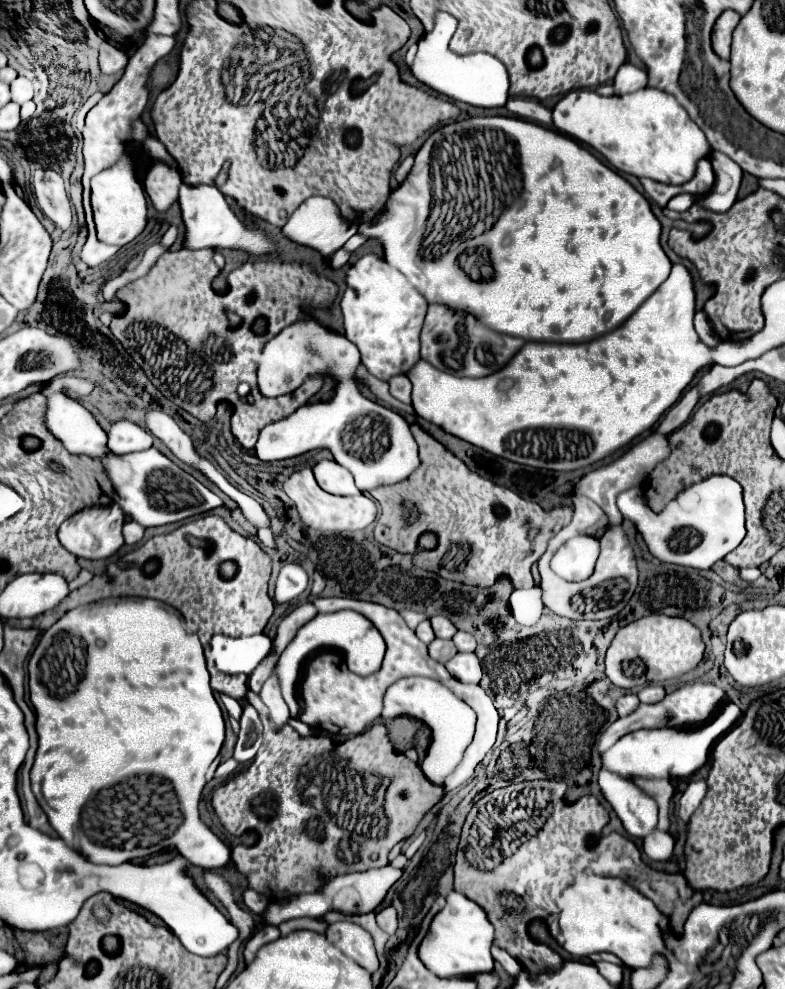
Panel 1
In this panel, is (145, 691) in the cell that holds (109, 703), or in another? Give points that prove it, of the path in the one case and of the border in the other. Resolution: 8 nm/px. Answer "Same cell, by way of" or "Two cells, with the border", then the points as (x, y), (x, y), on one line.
Same cell, by way of (126, 696)

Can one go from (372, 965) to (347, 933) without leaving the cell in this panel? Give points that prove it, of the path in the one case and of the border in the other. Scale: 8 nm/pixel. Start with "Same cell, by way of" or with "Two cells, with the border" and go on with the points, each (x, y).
Same cell, by way of (360, 939)

